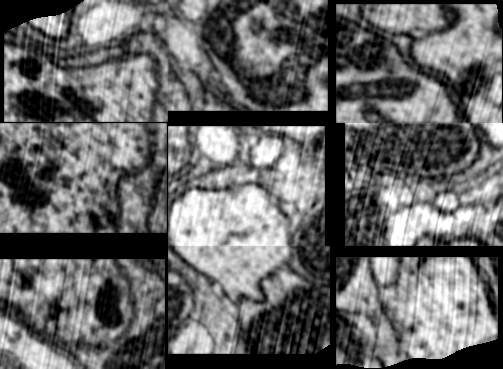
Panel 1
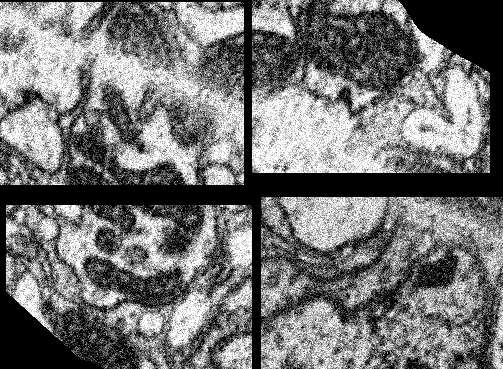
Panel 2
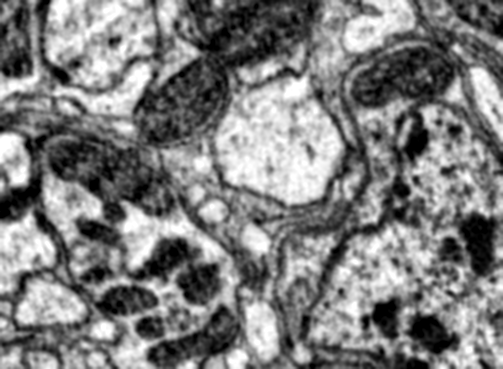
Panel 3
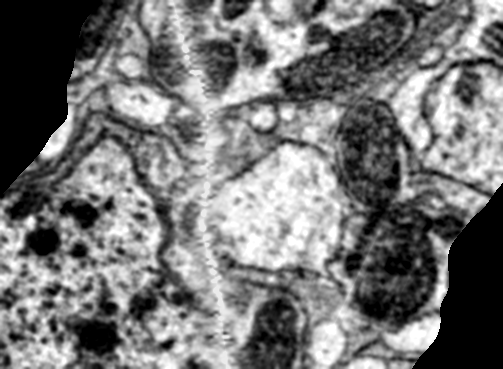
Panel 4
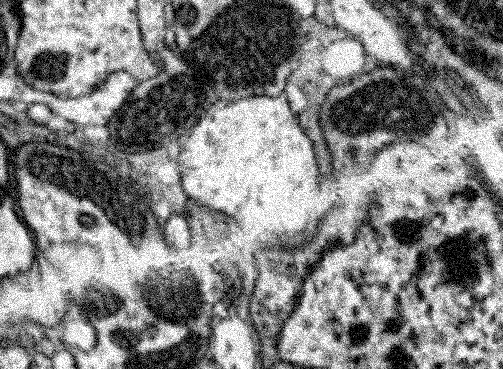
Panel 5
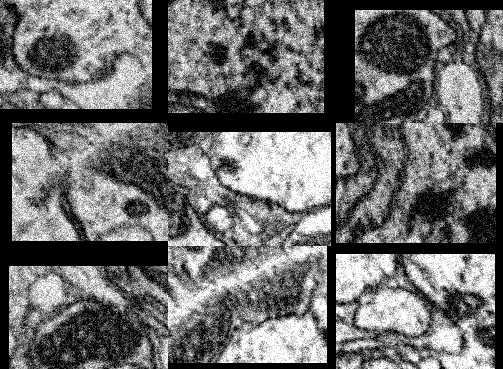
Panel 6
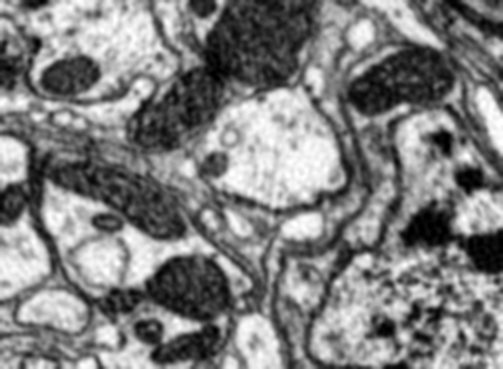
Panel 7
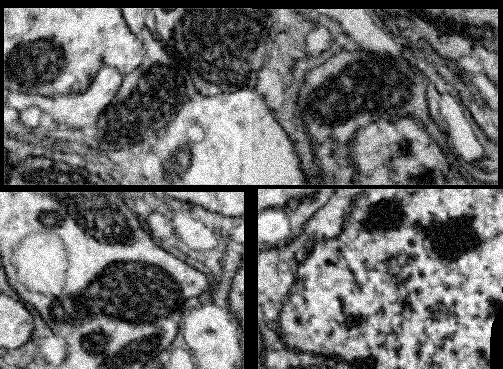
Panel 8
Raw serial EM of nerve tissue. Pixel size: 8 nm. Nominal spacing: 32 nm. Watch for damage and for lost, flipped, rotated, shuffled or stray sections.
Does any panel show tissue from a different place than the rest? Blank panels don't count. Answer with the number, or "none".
none

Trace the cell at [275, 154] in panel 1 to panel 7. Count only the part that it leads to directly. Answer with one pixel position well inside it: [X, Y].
[212, 221]

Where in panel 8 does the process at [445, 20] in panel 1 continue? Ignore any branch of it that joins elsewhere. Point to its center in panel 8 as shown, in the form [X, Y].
[8, 324]

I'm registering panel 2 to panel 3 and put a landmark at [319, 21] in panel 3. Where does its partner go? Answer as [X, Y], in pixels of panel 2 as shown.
[403, 90]

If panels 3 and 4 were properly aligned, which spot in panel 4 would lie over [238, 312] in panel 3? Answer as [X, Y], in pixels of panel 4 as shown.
[172, 93]

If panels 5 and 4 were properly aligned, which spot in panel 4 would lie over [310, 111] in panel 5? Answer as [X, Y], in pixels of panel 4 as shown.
[296, 289]

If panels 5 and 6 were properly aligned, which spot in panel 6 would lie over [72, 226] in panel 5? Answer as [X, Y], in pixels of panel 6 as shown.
[119, 214]

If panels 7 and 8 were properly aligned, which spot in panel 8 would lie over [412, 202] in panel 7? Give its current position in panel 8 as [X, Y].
[372, 194]

